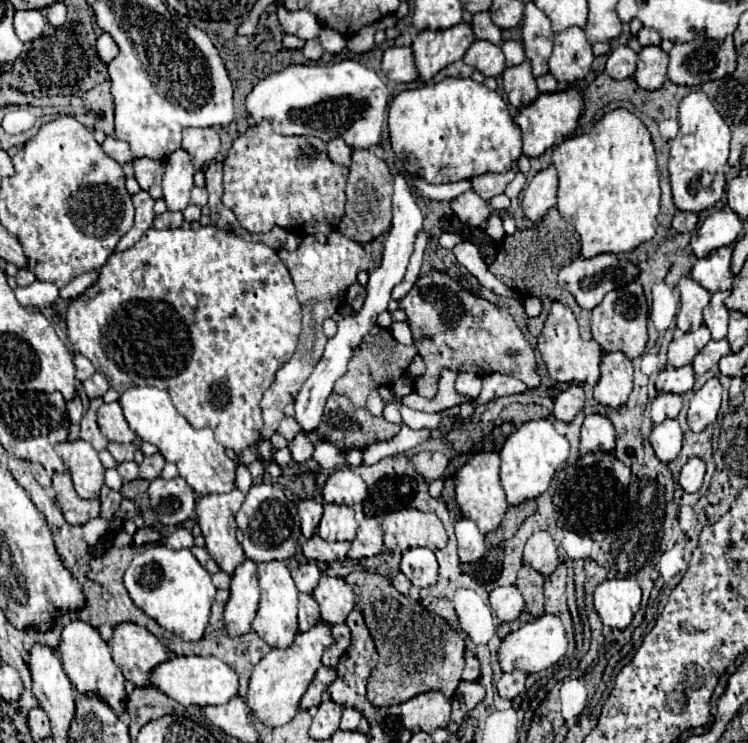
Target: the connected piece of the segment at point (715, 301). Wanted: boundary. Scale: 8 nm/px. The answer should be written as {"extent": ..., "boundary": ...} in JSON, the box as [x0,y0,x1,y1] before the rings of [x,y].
{"extent":[703,292,729,340],"boundary":[[[715,292],[711,296],[711,302],[707,304],[707,310],[703,310],[703,322],[711,330],[713,340],[723,340],[727,336],[729,310],[723,306],[723,300],[727,296],[729,292]]]}

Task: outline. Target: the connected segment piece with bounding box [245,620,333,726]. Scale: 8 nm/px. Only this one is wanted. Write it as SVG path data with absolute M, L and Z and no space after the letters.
M319 620L317 626L313 626L309 632L297 634L293 644L285 650L271 648L267 656L259 660L259 664L253 668L247 688L245 704L251 710L251 714L261 720L265 726L283 726L293 720L295 712L299 710L299 700L309 688L315 670L321 666L321 654L325 648L333 644L331 628L327 622Z

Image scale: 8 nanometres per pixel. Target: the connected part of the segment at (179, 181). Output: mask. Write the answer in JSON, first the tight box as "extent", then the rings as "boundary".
{"extent":[163,148,193,210],"boundary":[[[183,148],[175,150],[167,158],[167,170],[163,176],[163,198],[169,210],[185,210],[189,204],[191,188],[193,188],[193,162],[189,152]]]}

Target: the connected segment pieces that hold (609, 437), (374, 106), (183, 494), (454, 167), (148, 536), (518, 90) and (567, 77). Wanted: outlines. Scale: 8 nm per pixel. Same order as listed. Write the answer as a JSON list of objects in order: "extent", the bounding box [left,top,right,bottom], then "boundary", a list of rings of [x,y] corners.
[{"extent":[579,414,615,454],"boundary":[[[591,414],[585,416],[581,426],[579,454],[587,452],[611,452],[615,448],[615,430],[605,416]]]},{"extent":[245,60,389,148],"boundary":[[[341,60],[329,64],[311,62],[305,66],[289,66],[281,72],[275,72],[253,86],[253,90],[245,98],[245,108],[255,124],[259,124],[261,120],[269,120],[273,124],[273,130],[283,136],[297,136],[297,134],[315,136],[321,138],[323,142],[329,142],[339,136],[351,148],[369,148],[381,142],[387,100],[389,100],[389,90],[377,72],[369,70],[367,66],[355,60]]]},{"extent":[149,478,195,526],"boundary":[[[155,478],[149,486],[149,500],[155,518],[165,526],[177,526],[195,514],[195,492],[183,478]]]},{"extent":[387,78,521,184],"boundary":[[[445,78],[439,84],[405,90],[391,104],[405,106],[391,106],[387,118],[393,152],[401,160],[407,174],[423,178],[429,184],[447,184],[471,180],[487,172],[505,172],[521,156],[521,130],[513,124],[507,104],[497,92],[471,78]]]},{"extent":[133,528,161,546],"boundary":[[[141,528],[133,534],[133,546],[145,546],[145,544],[155,544],[161,540],[161,534],[153,528]]]},{"extent":[503,60,537,108],"boundary":[[[525,60],[519,66],[505,68],[503,72],[503,88],[507,94],[507,100],[513,108],[523,108],[529,106],[537,96],[537,84],[531,74],[531,62]]]},{"extent":[549,26,593,82],"boundary":[[[571,26],[555,36],[553,54],[549,58],[549,72],[559,82],[575,82],[587,76],[593,62],[591,44],[579,26]]]}]

